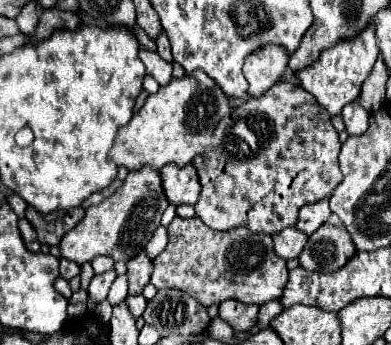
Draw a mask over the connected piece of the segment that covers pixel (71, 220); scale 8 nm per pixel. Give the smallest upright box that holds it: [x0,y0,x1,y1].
[25,207,85,247]

